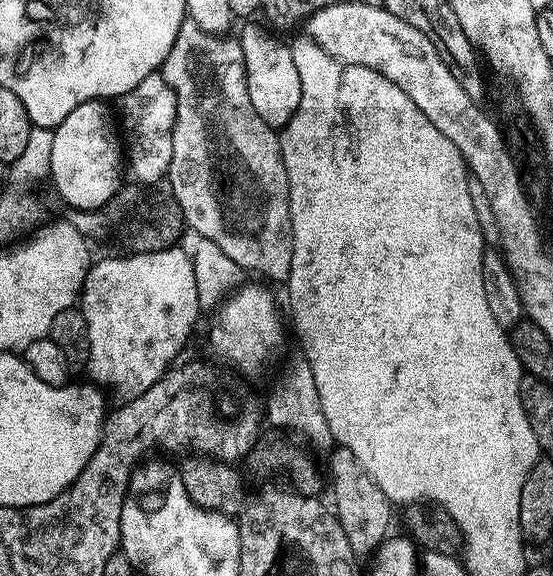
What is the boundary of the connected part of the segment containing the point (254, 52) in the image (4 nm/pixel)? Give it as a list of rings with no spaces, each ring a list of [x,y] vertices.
[[[255,21],[244,22],[247,24],[237,32],[247,74],[249,98],[253,101],[258,116],[267,125],[282,129],[287,126],[293,113],[297,113],[297,105],[301,103],[301,77],[297,74],[297,64],[293,62],[290,46],[286,42],[283,44],[270,26],[262,22],[251,22]]]

